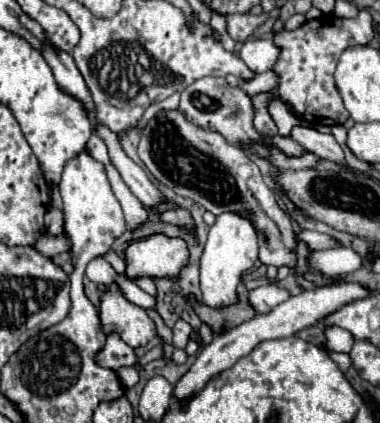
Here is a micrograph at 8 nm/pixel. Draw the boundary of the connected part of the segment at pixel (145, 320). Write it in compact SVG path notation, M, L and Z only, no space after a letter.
M110 283L100 293L100 325L104 335L118 333L132 349L146 345L156 337L156 326L146 309L130 303L118 283Z

